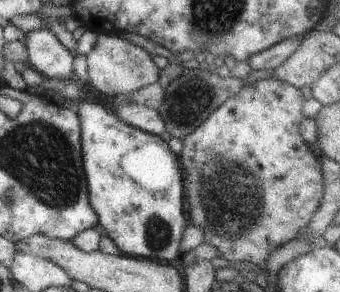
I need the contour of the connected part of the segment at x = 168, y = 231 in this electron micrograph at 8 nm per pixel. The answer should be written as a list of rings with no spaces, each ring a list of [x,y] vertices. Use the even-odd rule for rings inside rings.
[[[83,99],[75,104],[75,113],[79,118],[81,164],[85,174],[87,197],[95,212],[97,223],[102,226],[108,234],[107,237],[114,242],[121,254],[178,265],[181,258],[178,245],[184,227],[188,224],[188,218],[185,210],[183,173],[177,155],[169,151],[167,142],[162,141],[159,136],[124,124],[114,113],[100,104]],[[144,142],[154,144],[152,170],[156,170],[156,174],[152,172],[146,178],[166,178],[168,188],[148,192],[120,170],[120,158],[126,152],[140,148]]]

